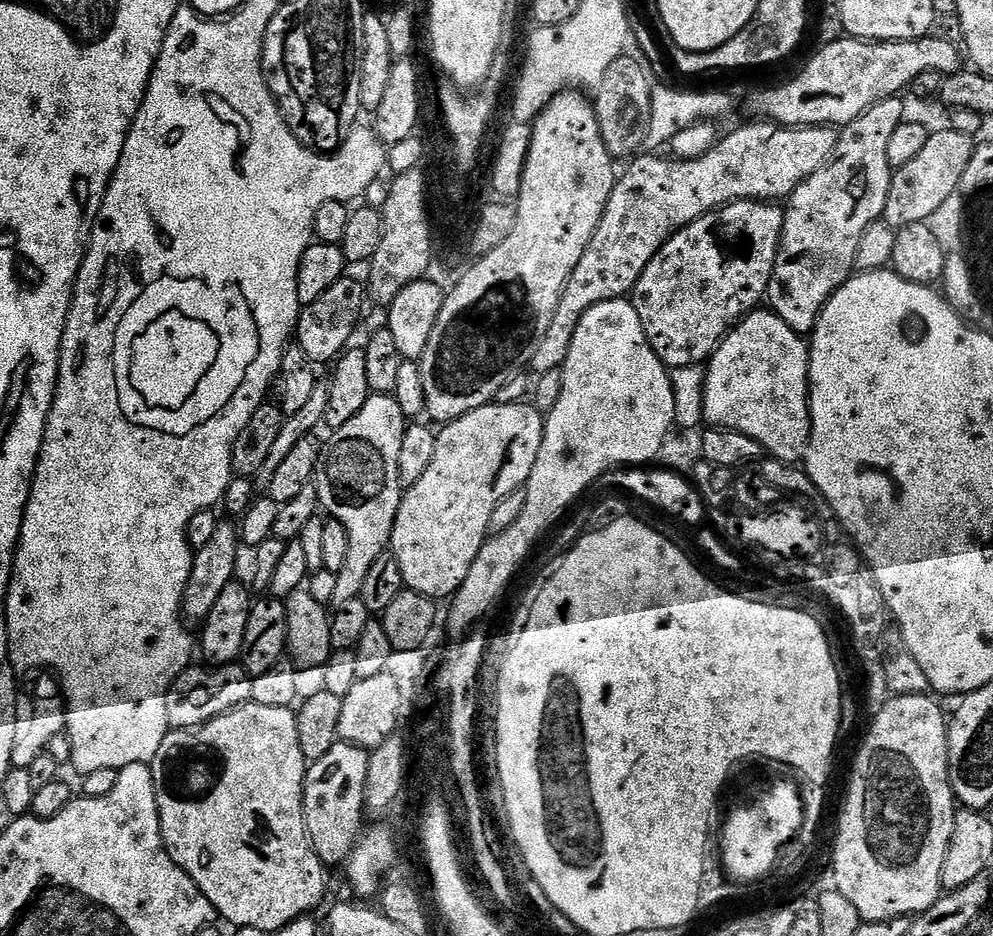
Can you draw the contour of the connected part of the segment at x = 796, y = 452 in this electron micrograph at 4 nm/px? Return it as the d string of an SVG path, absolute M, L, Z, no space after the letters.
M753 310L729 330L724 341L707 361L704 373L704 420L712 428L741 432L754 438L773 460L795 465L805 459L808 439L812 433L812 414L808 411L809 345L805 337L795 332L771 310Z

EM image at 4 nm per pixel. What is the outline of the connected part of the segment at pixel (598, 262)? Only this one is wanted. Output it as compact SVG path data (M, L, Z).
M775 122L763 123L748 124L745 128L734 129L729 136L721 135L705 156L693 160L667 160L666 157L660 156L664 154L637 155L631 161L633 164L625 172L619 173L598 226L578 266L574 266L570 278L564 283L564 293L560 295L558 310L554 310L554 318L546 334L542 334L538 346L532 352L530 368L533 368L533 373L537 377L550 374L550 370L555 368L563 369L564 360L570 350L570 342L584 312L598 303L627 297L638 282L642 270L646 270L646 266L654 258L654 254L658 254L661 246L681 228L690 226L708 212L714 212L726 204L735 204L737 200L783 201L791 196L792 191L802 182L806 182L810 174L814 174L828 161L828 156L836 145L838 132L832 126L785 126Z

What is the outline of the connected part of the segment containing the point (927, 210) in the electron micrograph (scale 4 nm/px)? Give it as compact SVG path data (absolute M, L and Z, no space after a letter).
M951 130L933 131L926 147L912 161L906 162L906 166L893 171L883 220L897 230L911 224L925 223L946 198L958 191L962 174L966 174L966 166L970 166L973 147L974 140L971 136Z

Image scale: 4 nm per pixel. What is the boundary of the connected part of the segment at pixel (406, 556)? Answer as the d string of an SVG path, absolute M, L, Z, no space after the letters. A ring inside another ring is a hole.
M493 402L483 404L478 410L468 412L454 421L445 423L441 427L444 429L439 429L436 437L434 459L430 462L430 467L426 469L426 474L422 474L422 478L418 478L418 482L414 487L407 489L403 493L400 509L392 527L390 552L391 555L395 556L398 566L404 575L404 583L411 591L420 592L424 596L433 598L441 598L440 596L448 598L460 589L466 574L470 570L470 566L474 562L474 558L478 558L478 550L482 550L485 540L489 539L488 527L490 526L490 514L494 514L494 506L498 506L498 502L502 502L502 498L506 498L506 494L519 492L527 485L530 474L534 470L534 462L538 462L538 450L542 446L542 438L544 437L544 421L545 417L531 403L498 404Z

